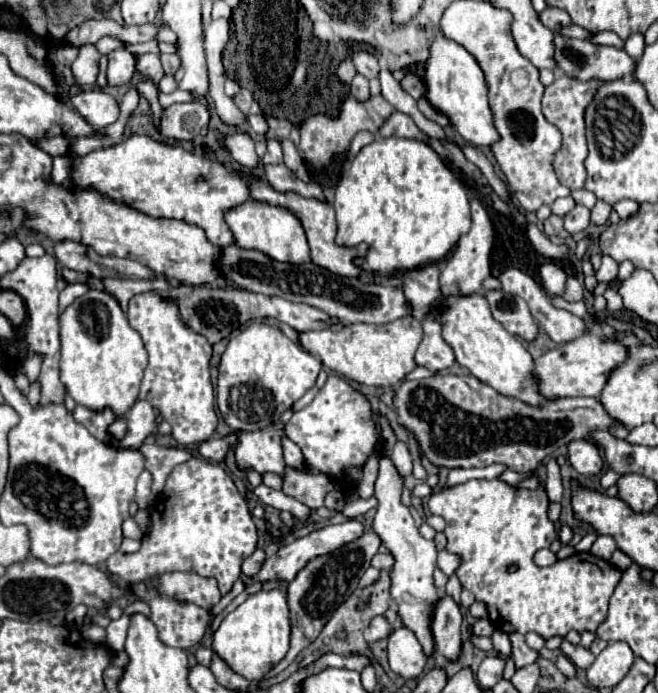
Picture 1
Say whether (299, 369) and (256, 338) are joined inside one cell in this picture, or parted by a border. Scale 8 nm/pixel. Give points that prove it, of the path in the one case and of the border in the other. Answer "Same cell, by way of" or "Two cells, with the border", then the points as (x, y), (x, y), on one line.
Same cell, by way of (278, 352)

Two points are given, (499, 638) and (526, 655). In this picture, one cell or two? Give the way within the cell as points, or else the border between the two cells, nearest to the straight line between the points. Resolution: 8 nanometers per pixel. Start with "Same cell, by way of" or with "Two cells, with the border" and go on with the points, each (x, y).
Two cells, with the border (508, 634), (512, 645), (512, 656)

